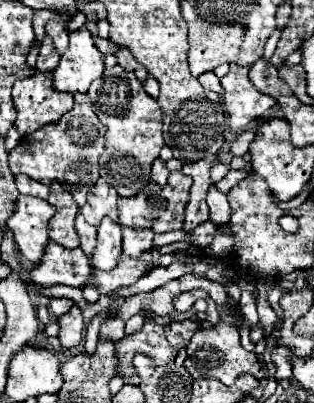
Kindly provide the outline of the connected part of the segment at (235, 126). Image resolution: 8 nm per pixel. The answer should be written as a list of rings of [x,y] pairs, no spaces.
[[[230,65],[230,71],[220,79],[224,87],[224,103],[232,131],[244,131],[254,119],[262,117],[276,101],[260,93],[248,79],[248,67]]]

